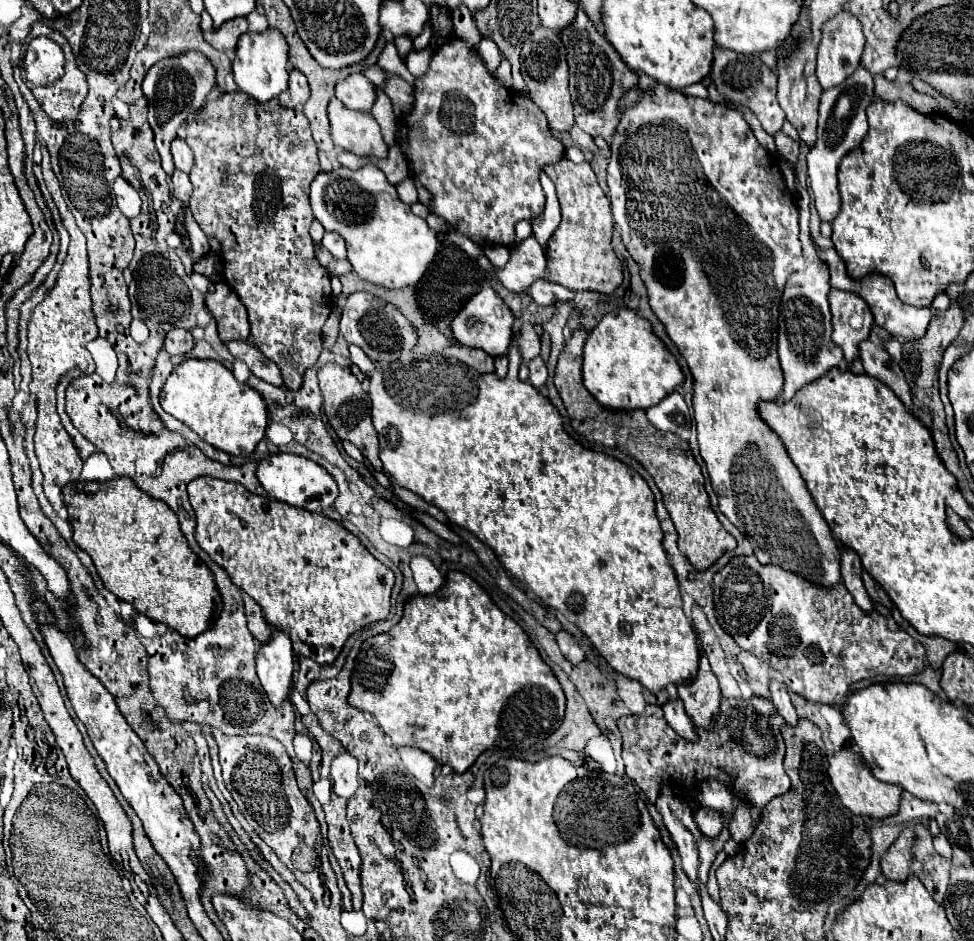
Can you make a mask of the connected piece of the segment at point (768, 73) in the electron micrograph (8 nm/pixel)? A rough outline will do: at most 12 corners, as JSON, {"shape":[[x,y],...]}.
{"shape":[[714,50],[718,92],[774,136],[784,124],[778,76],[758,56]]}

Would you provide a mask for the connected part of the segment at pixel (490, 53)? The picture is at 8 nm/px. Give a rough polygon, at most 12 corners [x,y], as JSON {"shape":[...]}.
{"shape":[[482,38],[478,52],[490,72],[496,72],[502,60],[496,42]]}

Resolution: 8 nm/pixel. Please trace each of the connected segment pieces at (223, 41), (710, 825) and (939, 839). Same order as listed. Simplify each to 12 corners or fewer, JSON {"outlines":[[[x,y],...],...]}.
{"outlines":[[[204,11],[200,27],[216,50],[236,50],[248,30],[246,18],[232,18],[215,28]],[[698,808],[694,818],[708,838],[718,836],[726,822],[724,812]],[[944,834],[933,838],[938,854],[951,859],[952,847]]]}

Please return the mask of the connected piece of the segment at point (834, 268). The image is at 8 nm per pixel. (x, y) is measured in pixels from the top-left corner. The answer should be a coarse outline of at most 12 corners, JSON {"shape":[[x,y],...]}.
{"shape":[[834,248],[818,256],[830,284],[854,292],[870,306],[876,324],[894,336],[926,332],[934,310],[910,308],[880,274],[854,280]]}

